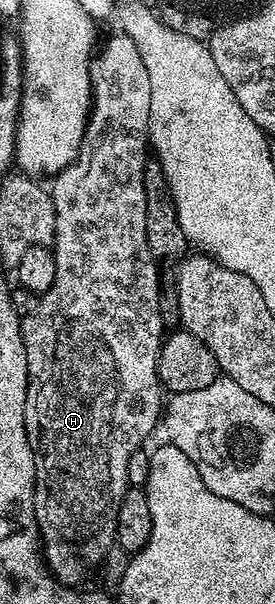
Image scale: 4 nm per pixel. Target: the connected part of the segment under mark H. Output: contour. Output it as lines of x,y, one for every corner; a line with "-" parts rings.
116,32
107,43
98,47
97,53
91,59
91,114
87,117
87,127
85,128
85,136
83,143
79,149
79,155
73,160
73,164
69,164
60,174
54,175
52,186
49,186
49,193
53,200
53,208
55,209
55,241
53,243
53,253
56,260
56,276
53,277
53,284
38,299
35,311
31,315
22,319
23,327
23,343
25,344
25,360
27,361
27,395
25,396
25,432
27,439
31,445
33,452
33,460
35,461
35,519
39,525
39,541
41,543
41,553
44,562
47,564
48,570
51,571
56,582
68,587
75,588
80,585
79,582
87,574
87,566
98,567
111,545
115,544
115,529
117,528
117,512
121,508
121,500
128,492
127,469
129,468
129,456
133,456
133,452
137,452
144,445
143,441
150,436
155,430
155,425
160,425
161,415
165,410
165,391
159,384
159,373
157,372
157,360
159,359
159,347
162,346
165,337
165,329
163,330
164,311
161,309
161,281
159,282
159,270
156,259
152,258
149,252
149,244
145,236
145,180
143,173
149,161
149,72
145,72
145,60
141,60
141,52
137,52
137,44
133,44
133,40
127,34

